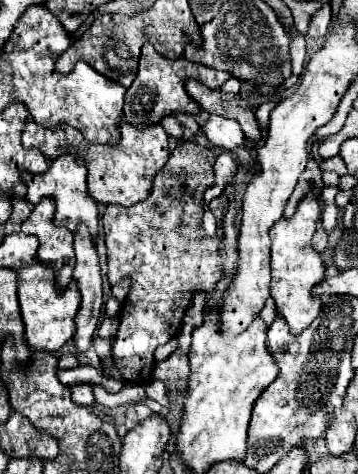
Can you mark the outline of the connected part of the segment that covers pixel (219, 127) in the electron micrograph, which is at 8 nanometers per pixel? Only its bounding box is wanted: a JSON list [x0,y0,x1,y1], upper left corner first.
[201,114,245,160]

